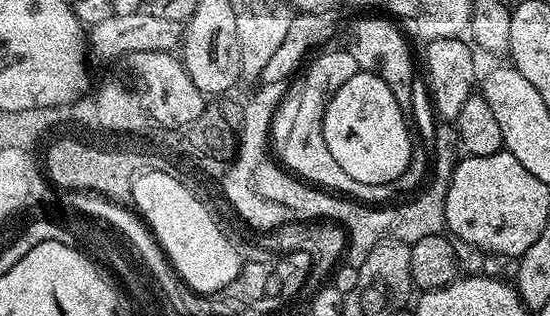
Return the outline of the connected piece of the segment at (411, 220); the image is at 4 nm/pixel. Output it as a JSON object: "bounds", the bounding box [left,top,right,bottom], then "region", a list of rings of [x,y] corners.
{"bounds":[227,81,451,266],"region":[[[281,81],[262,83],[258,88],[243,109],[243,125],[241,121],[241,128],[238,130],[239,152],[235,156],[240,164],[235,165],[230,181],[227,181],[228,193],[231,193],[236,204],[234,212],[243,223],[273,225],[277,221],[287,220],[288,217],[293,217],[296,221],[322,222],[326,219],[328,222],[336,222],[346,230],[346,264],[355,266],[369,259],[369,251],[373,251],[373,247],[388,243],[410,247],[421,239],[437,236],[447,229],[445,199],[451,182],[450,176],[435,177],[432,181],[430,178],[425,188],[407,199],[404,205],[391,203],[386,207],[372,207],[334,192],[324,191],[292,175],[282,164],[274,165],[271,162],[273,149],[267,146],[267,132],[271,129],[275,108],[286,95],[289,85],[288,82]]]}

